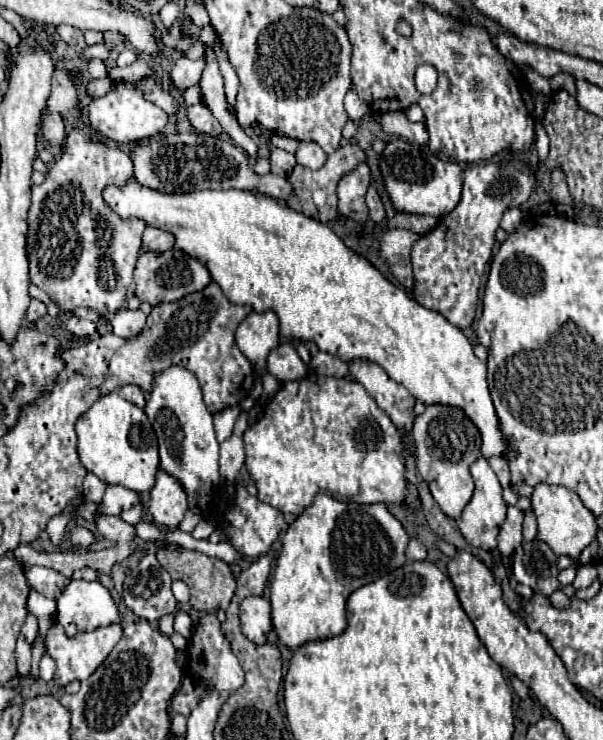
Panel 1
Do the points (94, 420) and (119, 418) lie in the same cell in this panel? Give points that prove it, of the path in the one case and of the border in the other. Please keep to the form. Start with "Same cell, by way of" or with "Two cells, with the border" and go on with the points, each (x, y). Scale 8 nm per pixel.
Same cell, by way of (107, 421)

